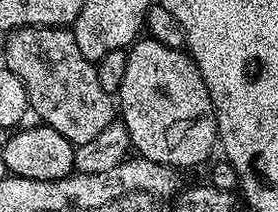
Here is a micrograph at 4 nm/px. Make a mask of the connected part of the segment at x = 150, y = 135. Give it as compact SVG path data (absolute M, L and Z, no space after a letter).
M153 39L135 41L127 52L124 79L116 94L116 109L130 136L133 152L139 157L179 171L187 171L193 165L205 166L215 156L213 153L214 149L216 153L219 139L212 95L196 63L182 49L173 49Z

